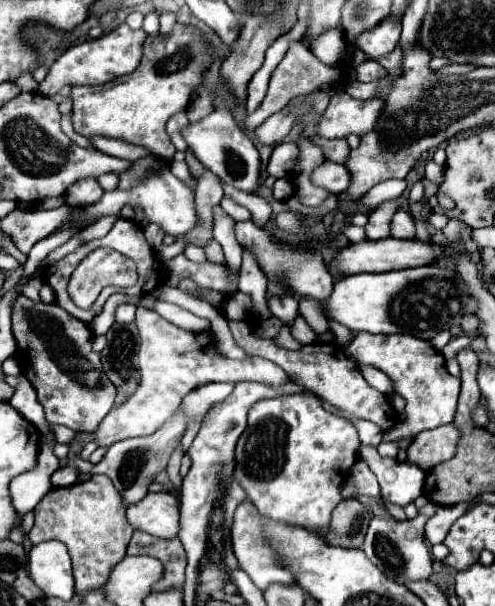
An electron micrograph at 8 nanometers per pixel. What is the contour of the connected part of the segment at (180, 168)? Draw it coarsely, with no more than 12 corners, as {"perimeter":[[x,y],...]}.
{"perimeter":[[171,162],[171,172],[181,178],[191,190],[187,162]]}

